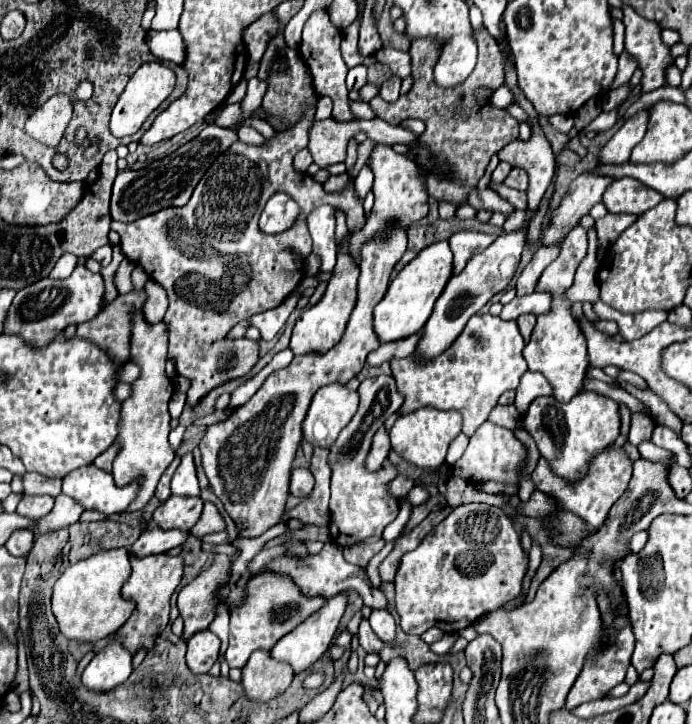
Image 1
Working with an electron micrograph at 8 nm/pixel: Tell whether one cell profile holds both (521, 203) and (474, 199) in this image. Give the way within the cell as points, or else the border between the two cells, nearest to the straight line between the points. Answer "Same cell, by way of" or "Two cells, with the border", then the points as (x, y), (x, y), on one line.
Two cells, with the border (488, 187), (494, 190), (496, 194), (499, 194), (504, 200), (510, 202), (514, 207), (514, 211)

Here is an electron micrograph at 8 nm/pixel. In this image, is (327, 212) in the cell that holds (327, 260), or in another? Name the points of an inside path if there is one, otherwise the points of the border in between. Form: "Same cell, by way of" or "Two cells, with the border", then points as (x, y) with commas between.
Same cell, by way of (322, 218)

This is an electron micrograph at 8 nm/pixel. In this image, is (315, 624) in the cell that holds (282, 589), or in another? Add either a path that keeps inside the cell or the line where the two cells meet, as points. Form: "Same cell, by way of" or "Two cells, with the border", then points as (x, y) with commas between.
Two cells, with the border (270, 650), (280, 639), (283, 639), (283, 636), (286, 636), (291, 630), (302, 624), (313, 612), (320, 610), (326, 601)

